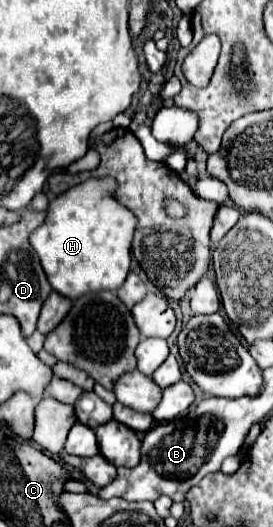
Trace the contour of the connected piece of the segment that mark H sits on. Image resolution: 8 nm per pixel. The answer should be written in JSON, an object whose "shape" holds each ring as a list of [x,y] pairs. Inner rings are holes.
{"shape":[[[87,180],[55,196],[47,208],[47,220],[31,234],[31,246],[53,290],[67,298],[79,298],[95,290],[117,290],[131,266],[131,240],[135,216],[111,196],[115,180]]]}

